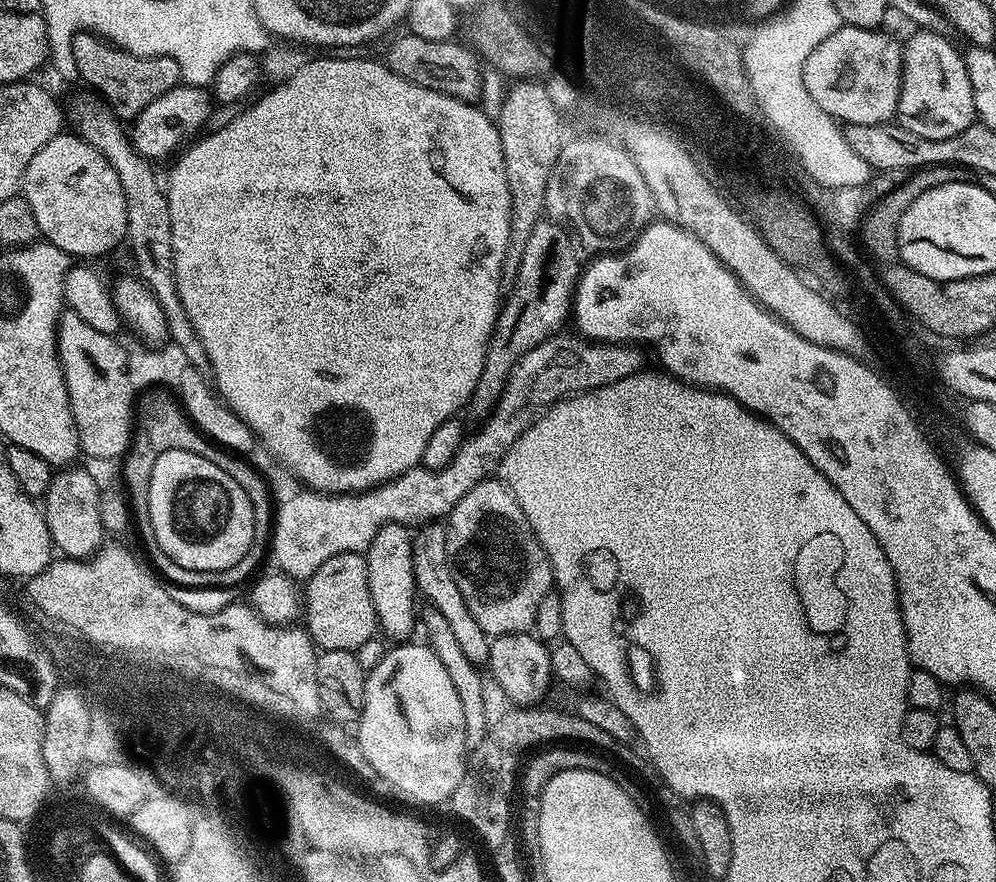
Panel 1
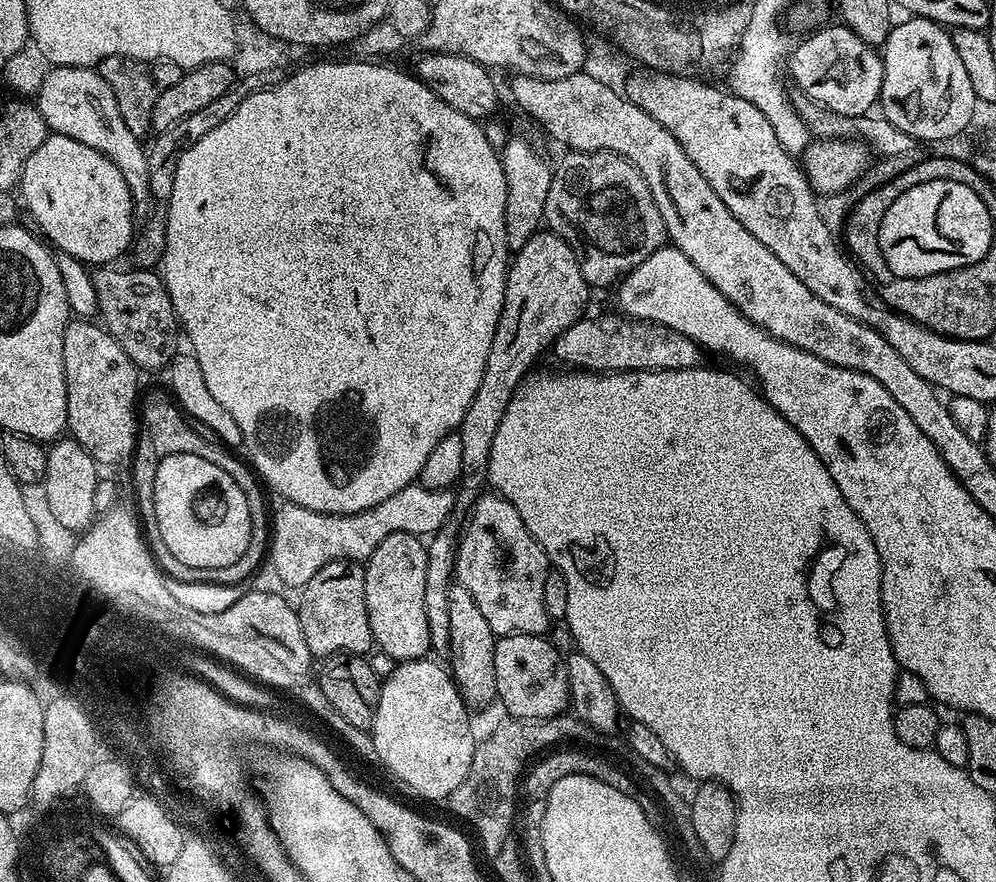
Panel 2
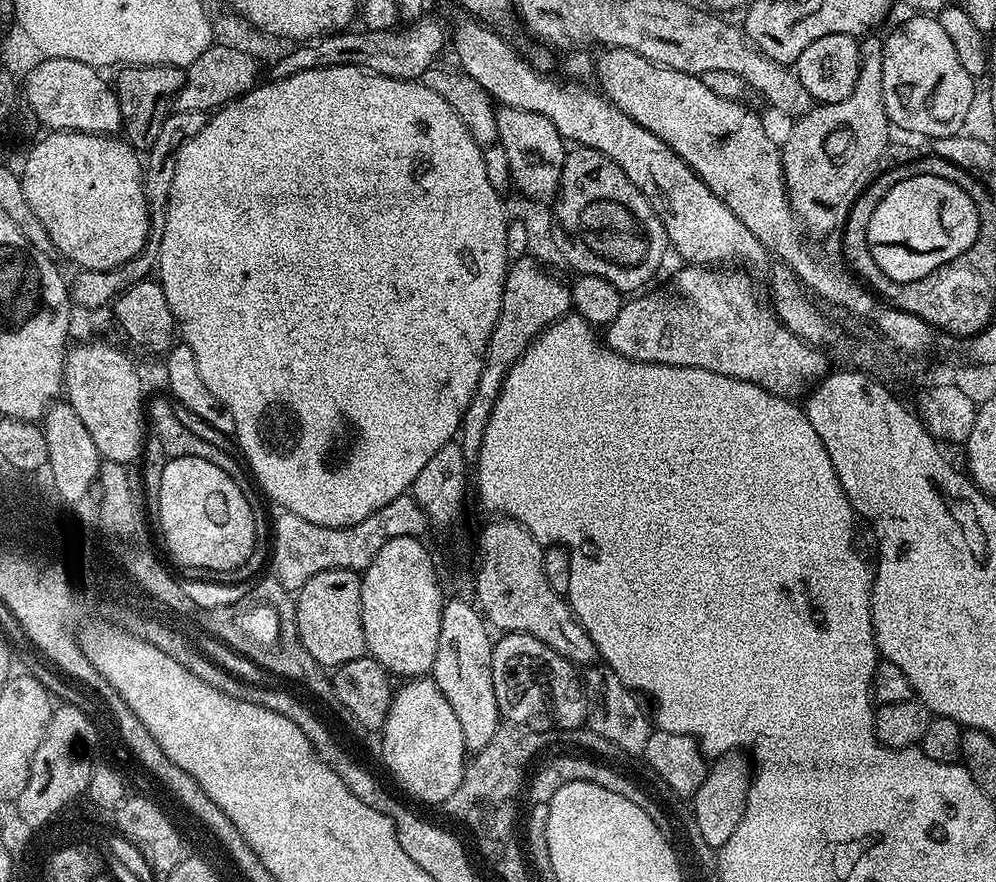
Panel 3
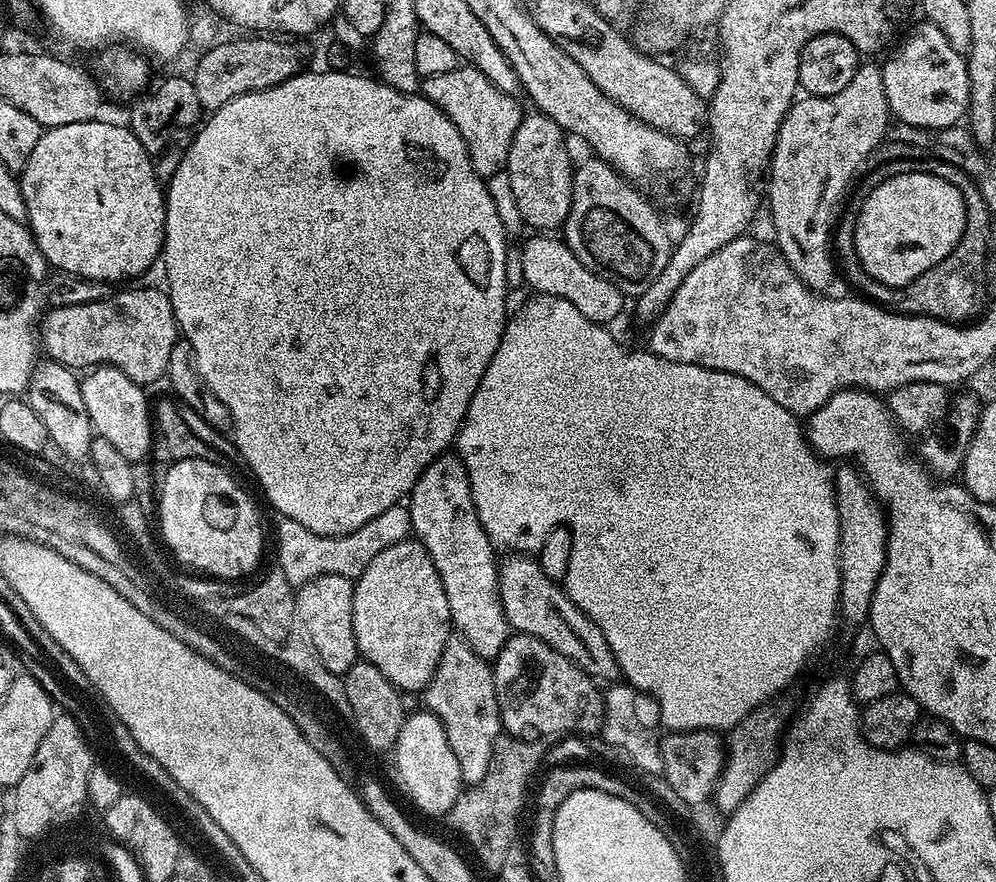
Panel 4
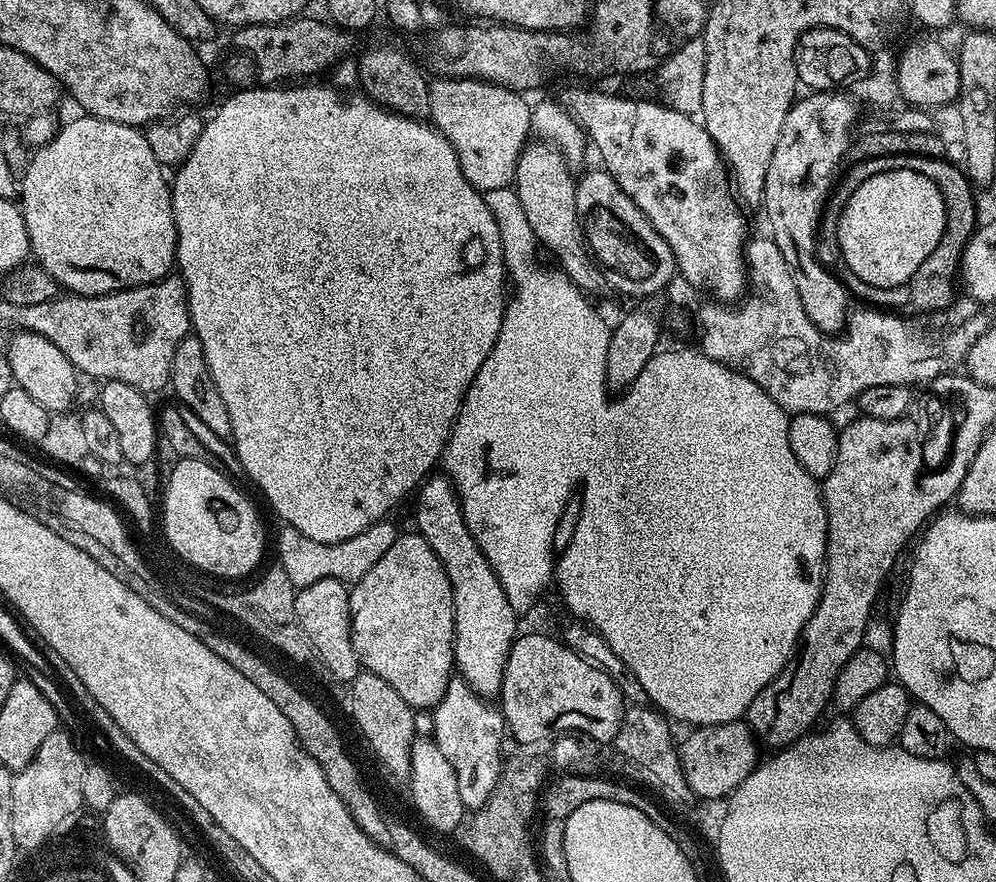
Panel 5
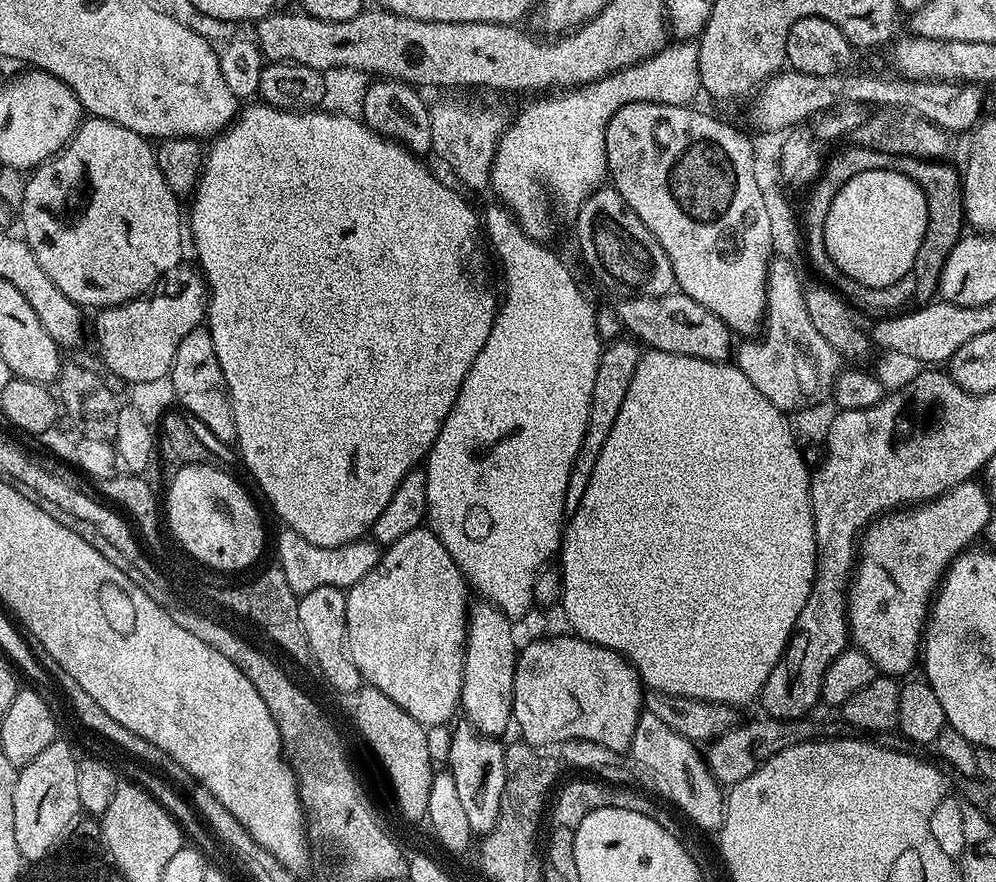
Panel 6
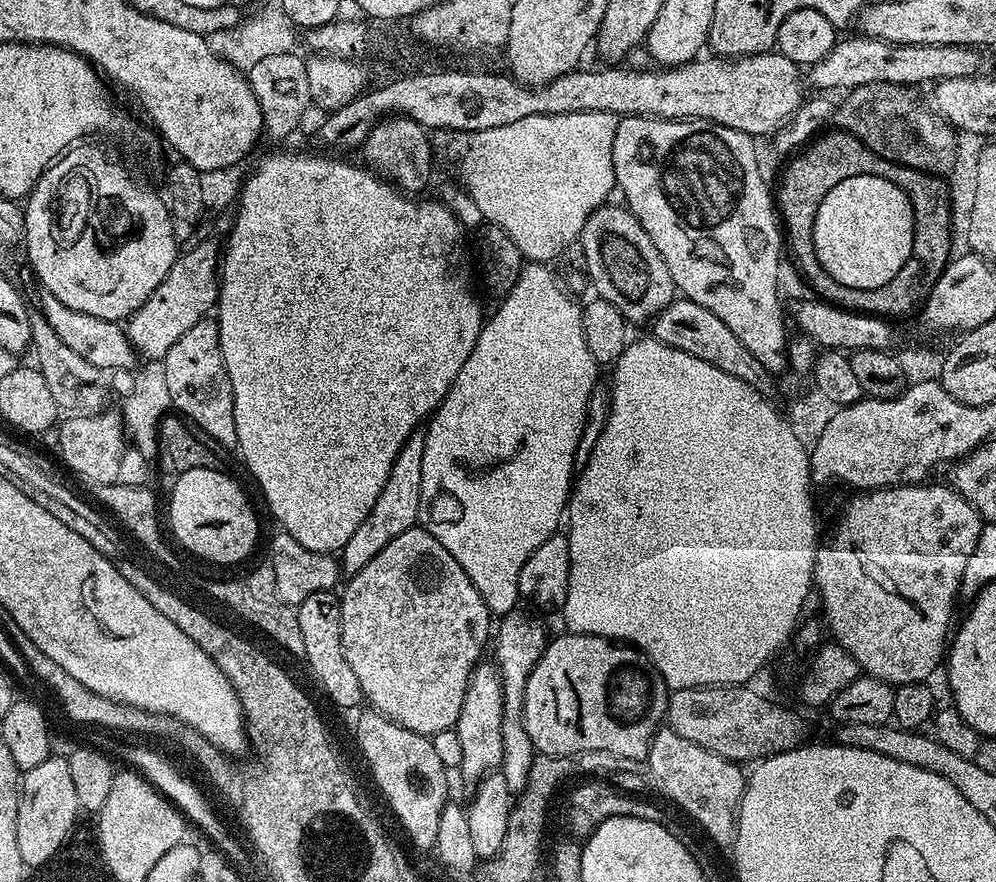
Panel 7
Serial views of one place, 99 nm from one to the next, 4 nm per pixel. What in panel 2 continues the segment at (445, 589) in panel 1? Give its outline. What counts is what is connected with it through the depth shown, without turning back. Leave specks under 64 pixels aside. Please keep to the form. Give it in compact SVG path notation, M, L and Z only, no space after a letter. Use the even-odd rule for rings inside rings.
M459 582L453 583L450 592L450 646L446 653L450 665L450 675L456 682L464 703L469 706L488 704L496 696L496 679L494 678L494 646L497 634L490 630L490 622L478 610L474 598L470 598L470 590L466 590Z

